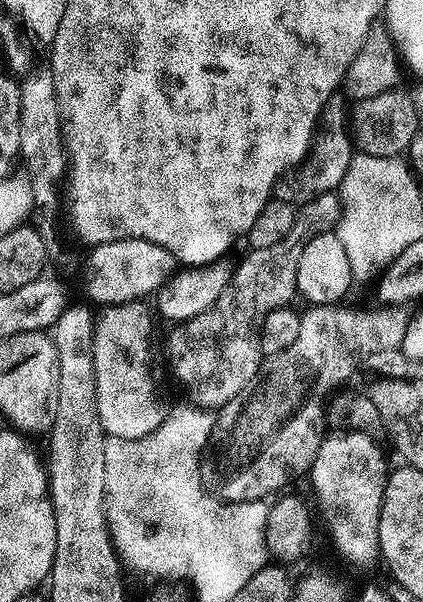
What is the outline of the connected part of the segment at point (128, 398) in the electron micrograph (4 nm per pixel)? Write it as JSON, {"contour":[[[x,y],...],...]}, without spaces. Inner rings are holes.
{"contour":[[[144,304],[106,306],[95,315],[93,328],[94,376],[98,416],[105,435],[134,439],[157,430],[164,420],[160,398],[152,383],[152,314]]]}

